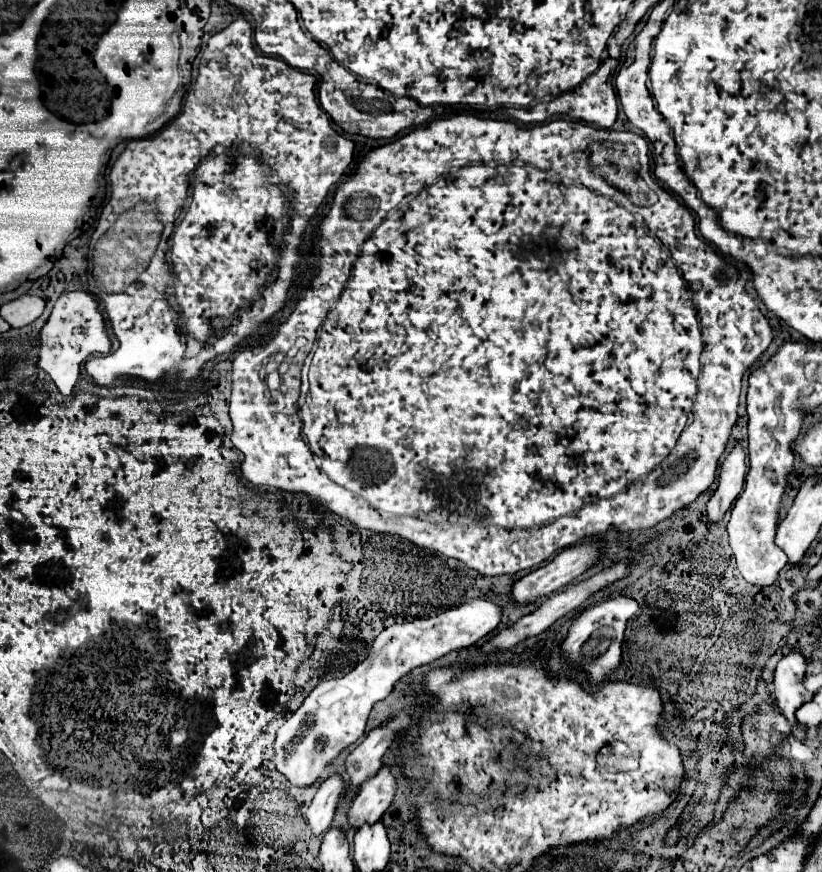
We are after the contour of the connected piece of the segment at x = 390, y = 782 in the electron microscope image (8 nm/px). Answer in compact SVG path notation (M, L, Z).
M383 765L367 783L361 785L351 811L349 811L349 825L359 827L363 823L375 823L383 817L387 807L391 805L397 791L397 779L393 769Z

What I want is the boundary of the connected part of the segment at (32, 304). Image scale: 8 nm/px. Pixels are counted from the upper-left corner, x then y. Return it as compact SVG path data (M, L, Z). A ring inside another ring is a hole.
M21 295L15 301L1 305L1 317L7 319L11 327L25 327L33 323L43 313L45 301L39 295Z

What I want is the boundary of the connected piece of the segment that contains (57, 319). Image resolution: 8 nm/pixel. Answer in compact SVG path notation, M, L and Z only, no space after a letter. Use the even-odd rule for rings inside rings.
M69 291L55 301L47 323L39 331L39 341L41 343L39 343L37 365L49 373L61 395L71 395L79 379L81 363L85 363L93 355L103 355L111 349L111 341L105 333L97 299L87 291Z

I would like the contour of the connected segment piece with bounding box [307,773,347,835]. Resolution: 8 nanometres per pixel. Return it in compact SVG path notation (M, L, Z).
M331 773L325 781L319 783L319 791L307 809L307 821L317 835L325 833L327 827L331 827L337 803L345 795L345 791L347 781L339 773Z

